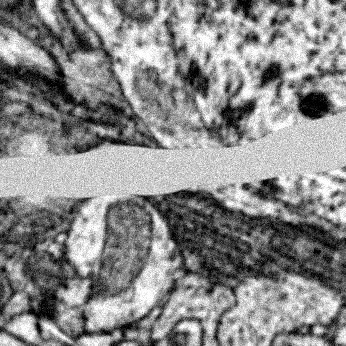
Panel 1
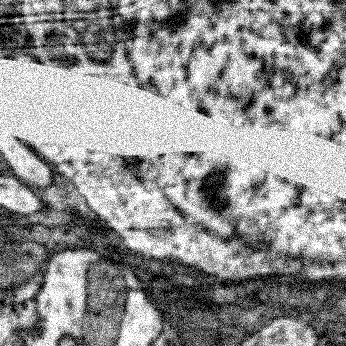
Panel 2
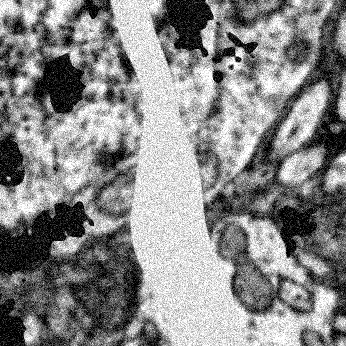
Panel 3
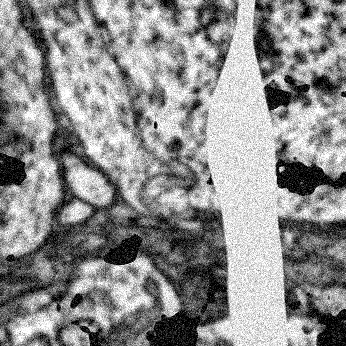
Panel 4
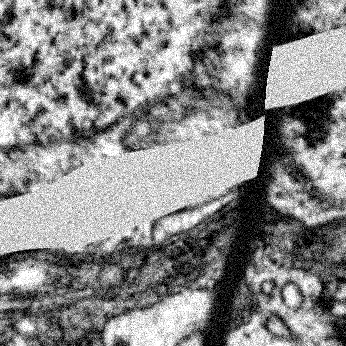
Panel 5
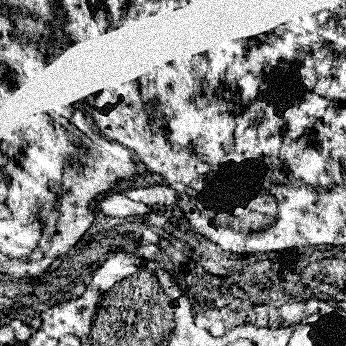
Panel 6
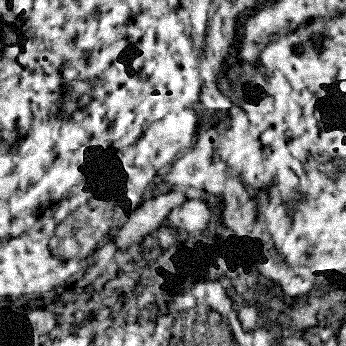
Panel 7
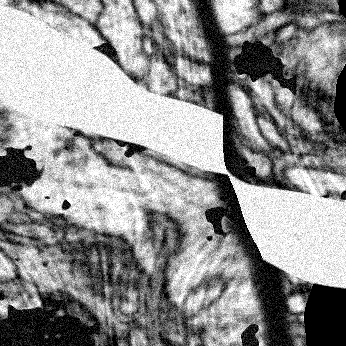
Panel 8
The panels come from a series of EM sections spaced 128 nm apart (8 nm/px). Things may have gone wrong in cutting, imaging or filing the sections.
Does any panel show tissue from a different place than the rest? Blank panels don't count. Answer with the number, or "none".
8

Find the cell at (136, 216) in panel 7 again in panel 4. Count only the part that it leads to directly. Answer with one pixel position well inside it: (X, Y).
(88, 184)

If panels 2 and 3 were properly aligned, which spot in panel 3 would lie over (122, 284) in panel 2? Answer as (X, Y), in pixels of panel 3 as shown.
(222, 231)

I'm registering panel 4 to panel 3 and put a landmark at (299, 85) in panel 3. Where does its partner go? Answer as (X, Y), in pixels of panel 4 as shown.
(74, 131)

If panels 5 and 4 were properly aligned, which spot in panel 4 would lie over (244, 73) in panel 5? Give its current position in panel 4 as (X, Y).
(138, 175)

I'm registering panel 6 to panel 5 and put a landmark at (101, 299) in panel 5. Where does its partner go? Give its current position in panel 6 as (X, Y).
(323, 287)

